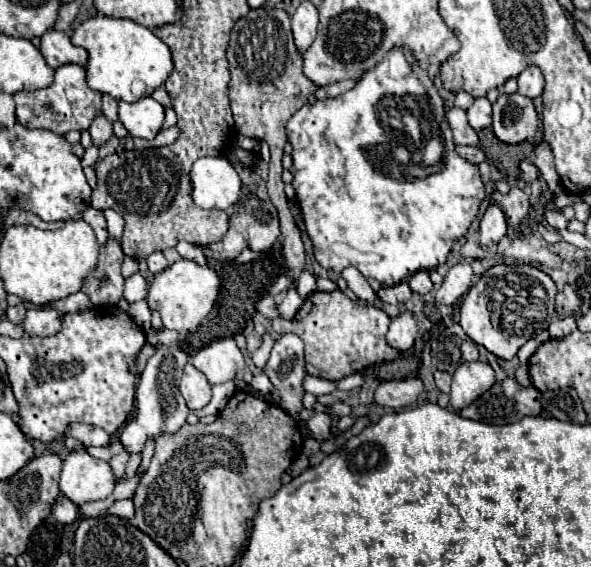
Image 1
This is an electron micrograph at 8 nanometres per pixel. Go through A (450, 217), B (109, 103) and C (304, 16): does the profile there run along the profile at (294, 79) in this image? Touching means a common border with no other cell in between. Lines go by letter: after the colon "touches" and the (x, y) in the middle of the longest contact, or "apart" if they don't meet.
A: touches (290, 119)
B: apart
C: touches (293, 36)

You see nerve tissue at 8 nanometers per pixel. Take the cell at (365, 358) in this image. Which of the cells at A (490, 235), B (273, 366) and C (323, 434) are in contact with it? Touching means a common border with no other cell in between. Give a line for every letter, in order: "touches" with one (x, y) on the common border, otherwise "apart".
A: apart
B: touches (303, 347)
C: apart

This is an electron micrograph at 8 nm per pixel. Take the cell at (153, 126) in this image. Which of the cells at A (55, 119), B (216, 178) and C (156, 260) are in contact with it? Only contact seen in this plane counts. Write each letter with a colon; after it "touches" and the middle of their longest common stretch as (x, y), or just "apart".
A: apart
B: apart
C: apart

